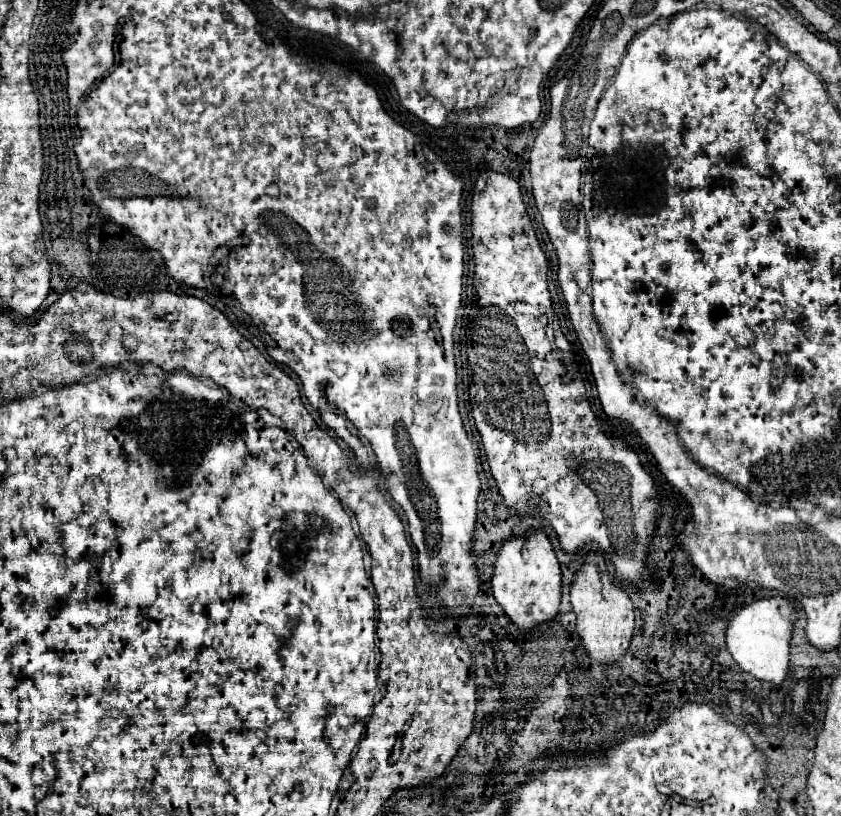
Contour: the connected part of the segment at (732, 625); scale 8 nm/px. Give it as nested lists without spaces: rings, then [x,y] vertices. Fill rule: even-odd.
[[[762,597],[742,609],[738,609],[726,629],[726,645],[730,655],[742,665],[744,671],[752,673],[756,679],[780,685],[788,673],[790,665],[790,635],[796,621],[796,609],[786,597]]]

